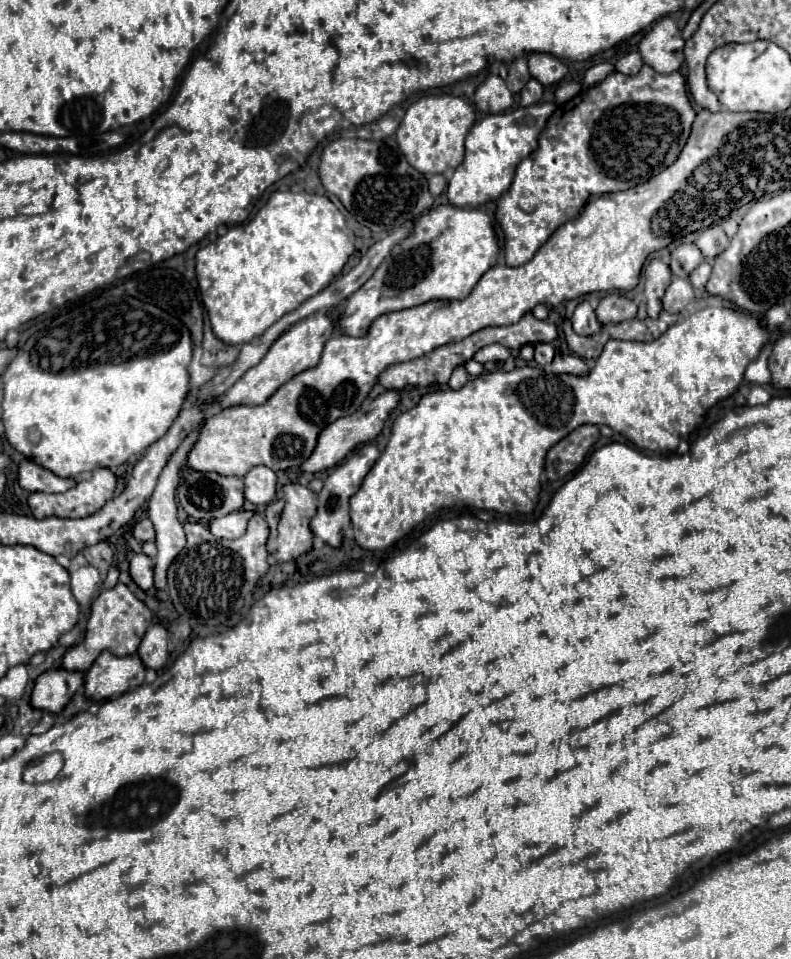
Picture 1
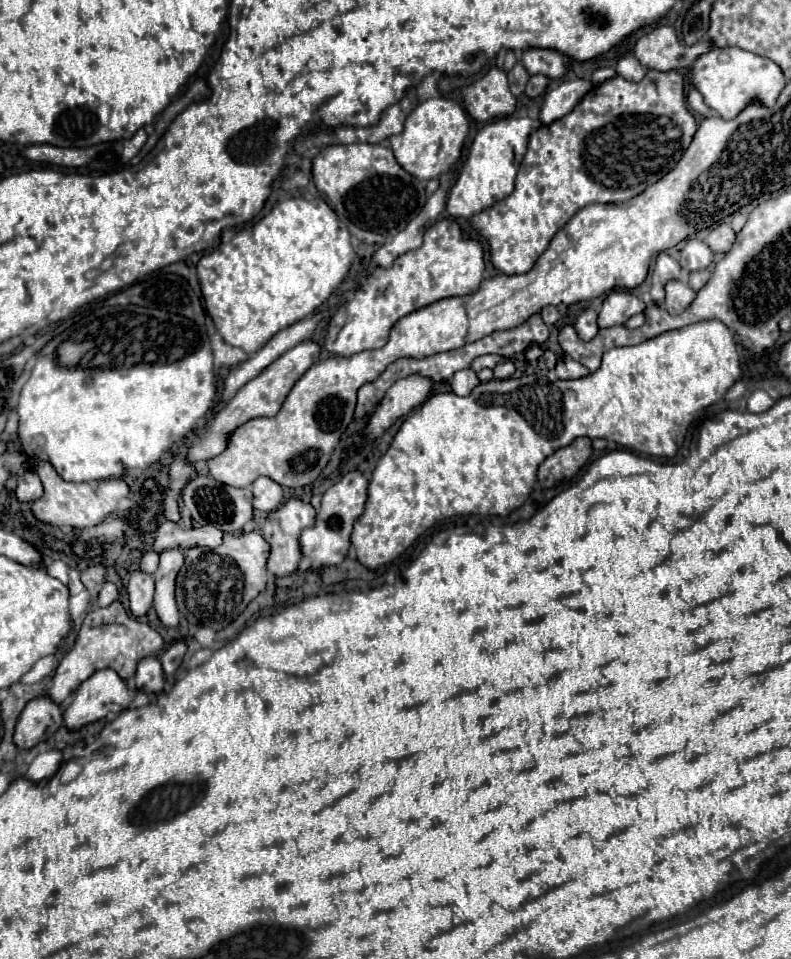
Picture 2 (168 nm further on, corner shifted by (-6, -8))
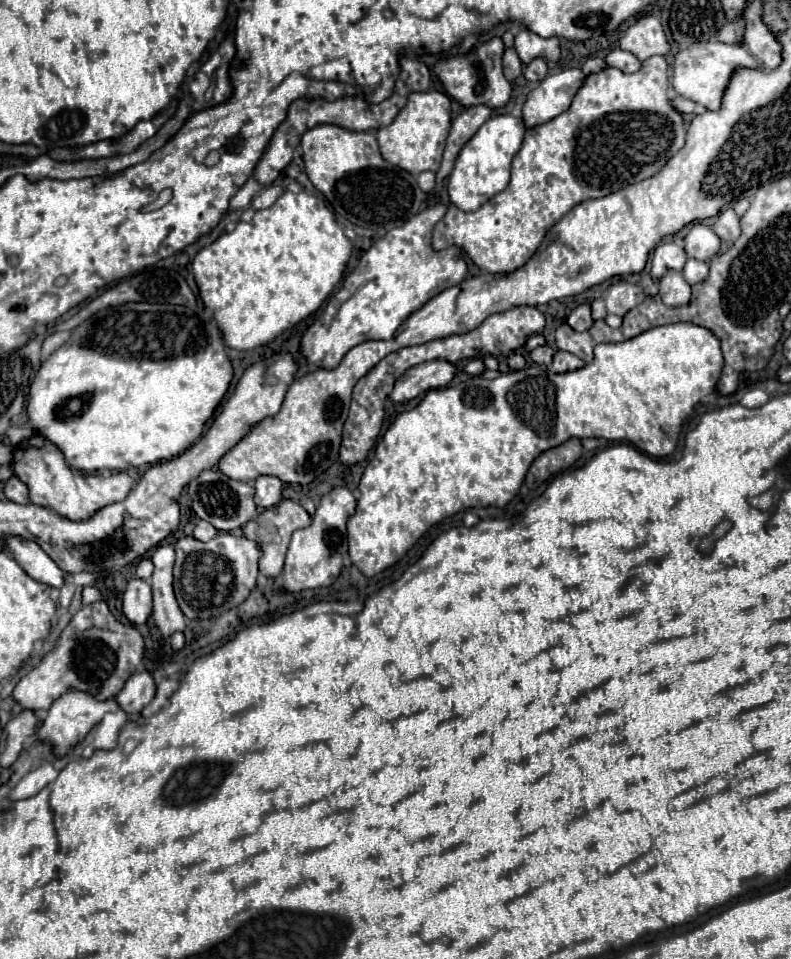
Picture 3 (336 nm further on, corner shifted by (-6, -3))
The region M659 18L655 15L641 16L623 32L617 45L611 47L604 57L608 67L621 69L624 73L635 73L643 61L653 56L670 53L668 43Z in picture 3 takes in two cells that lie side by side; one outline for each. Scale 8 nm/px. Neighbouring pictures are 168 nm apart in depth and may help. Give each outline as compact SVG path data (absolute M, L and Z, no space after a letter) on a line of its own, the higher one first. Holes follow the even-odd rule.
M655 15L641 16L621 34L616 46L623 51L633 53L641 62L649 57L665 56L670 53L671 46L661 25Z
M617 46L611 47L610 52L604 57L608 67L621 69L624 73L635 73L641 68L642 62L637 59L636 55L623 51Z

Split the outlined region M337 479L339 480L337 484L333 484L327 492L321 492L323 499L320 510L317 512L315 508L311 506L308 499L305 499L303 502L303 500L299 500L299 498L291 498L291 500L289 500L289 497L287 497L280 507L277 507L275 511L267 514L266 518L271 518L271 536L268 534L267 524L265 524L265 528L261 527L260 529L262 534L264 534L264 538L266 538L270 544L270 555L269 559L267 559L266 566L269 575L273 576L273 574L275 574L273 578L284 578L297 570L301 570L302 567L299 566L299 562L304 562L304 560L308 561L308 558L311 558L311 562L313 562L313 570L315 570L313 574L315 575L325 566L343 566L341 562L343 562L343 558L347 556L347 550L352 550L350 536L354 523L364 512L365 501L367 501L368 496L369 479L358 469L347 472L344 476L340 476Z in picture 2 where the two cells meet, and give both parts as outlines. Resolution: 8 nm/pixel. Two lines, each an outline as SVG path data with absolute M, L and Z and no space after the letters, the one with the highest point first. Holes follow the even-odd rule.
M361 470L347 472L337 478L339 482L333 484L327 492L321 492L323 496L320 510L316 512L315 525L301 531L300 550L305 560L311 558L313 562L313 574L318 574L321 569L329 565L343 566L343 558L347 556L347 550L352 550L350 536L354 523L364 512L367 501L369 479Z
M285 498L284 502L280 507L277 507L275 511L267 514L266 518L271 518L271 536L267 531L267 524L265 524L265 528L261 527L262 534L264 534L264 538L270 544L270 555L269 559L267 559L267 570L269 575L275 576L273 578L279 577L287 577L291 575L291 573L296 572L297 570L301 570L301 566L299 566L299 562L305 560L303 554L300 550L300 535L301 531L307 529L307 527L311 527L315 525L316 521L316 510L308 499L299 500L299 498Z

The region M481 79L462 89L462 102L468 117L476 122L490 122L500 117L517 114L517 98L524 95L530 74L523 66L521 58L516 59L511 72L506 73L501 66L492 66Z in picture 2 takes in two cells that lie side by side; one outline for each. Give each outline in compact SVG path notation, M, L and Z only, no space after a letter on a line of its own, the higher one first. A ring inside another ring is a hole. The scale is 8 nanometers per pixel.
M521 58L516 59L513 70L507 73L507 77L511 94L514 94L516 98L524 95L530 74L523 66Z
M496 65L484 75L462 89L463 107L468 117L484 123L517 114L517 98L511 94L507 73Z

